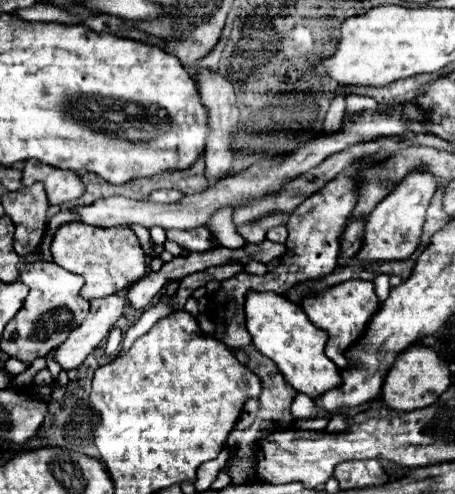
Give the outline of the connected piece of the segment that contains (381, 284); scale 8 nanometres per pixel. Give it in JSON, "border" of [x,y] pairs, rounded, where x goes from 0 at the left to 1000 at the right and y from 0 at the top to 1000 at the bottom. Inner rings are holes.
{"border":[[[831,555],[822,563],[822,587],[826,587],[826,599],[835,607],[844,607],[844,599],[853,599],[853,587],[857,587],[857,575],[853,575],[853,559],[848,555]]]}

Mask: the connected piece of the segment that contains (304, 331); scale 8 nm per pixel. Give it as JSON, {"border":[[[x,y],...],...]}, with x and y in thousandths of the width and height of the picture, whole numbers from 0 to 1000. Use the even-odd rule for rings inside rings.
{"border":[[[545,591],[536,611],[536,636],[541,636],[541,664],[554,680],[554,696],[567,713],[602,729],[624,757],[629,773],[655,789],[677,798],[681,806],[695,806],[712,798],[725,785],[738,785],[747,777],[747,753],[743,741],[730,737],[725,725],[712,717],[712,700],[721,688],[721,676],[695,664],[668,628],[633,607],[620,595],[607,591]]]}

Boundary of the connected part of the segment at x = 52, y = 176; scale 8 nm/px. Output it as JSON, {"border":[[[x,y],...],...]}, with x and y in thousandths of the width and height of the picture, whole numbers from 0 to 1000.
{"border":[[[79,328],[79,348],[70,352],[66,368],[92,368],[101,377],[101,393],[110,413],[145,413],[167,401],[176,401],[189,385],[185,368],[167,348],[132,344],[132,340],[105,340],[101,332]]]}

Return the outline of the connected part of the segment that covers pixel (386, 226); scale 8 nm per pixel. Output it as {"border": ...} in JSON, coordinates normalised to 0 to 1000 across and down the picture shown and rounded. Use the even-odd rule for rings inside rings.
{"border":[[[941,344],[901,348],[809,437],[800,494],[787,518],[796,526],[888,526],[923,494],[923,470],[945,401],[958,389],[958,360]]]}

